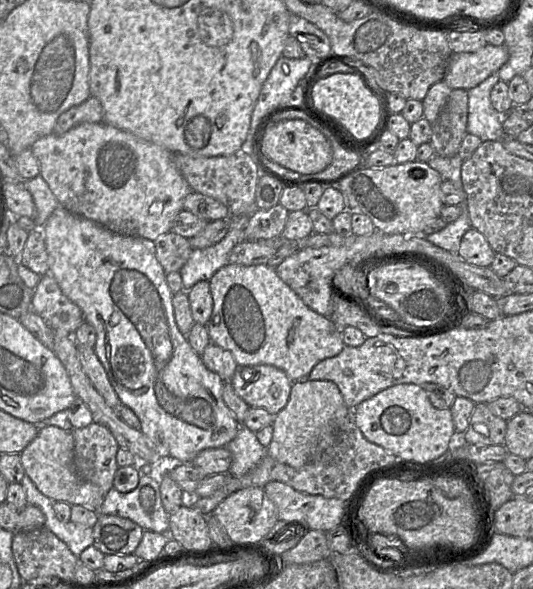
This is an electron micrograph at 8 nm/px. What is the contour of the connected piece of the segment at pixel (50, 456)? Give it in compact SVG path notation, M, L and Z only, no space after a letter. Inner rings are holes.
M57 426L39 427L36 437L20 453L25 474L42 494L52 501L82 505L98 512L104 501L104 493L97 485L85 481L77 475L73 465L73 457L72 432Z

